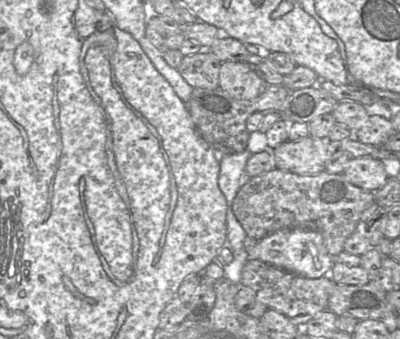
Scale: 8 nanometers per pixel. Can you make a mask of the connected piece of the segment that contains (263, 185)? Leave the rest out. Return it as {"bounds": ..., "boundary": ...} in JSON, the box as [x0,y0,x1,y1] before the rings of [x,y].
{"bounds":[233,168,375,256],"boundary":[[[274,168],[250,178],[243,185],[233,200],[233,212],[246,234],[260,240],[270,233],[287,228],[309,229],[319,232],[324,239],[326,249],[331,256],[344,251],[347,238],[359,229],[362,212],[375,202],[375,193],[364,190],[350,183],[341,174],[330,174],[322,171],[316,175],[299,175]]]}

